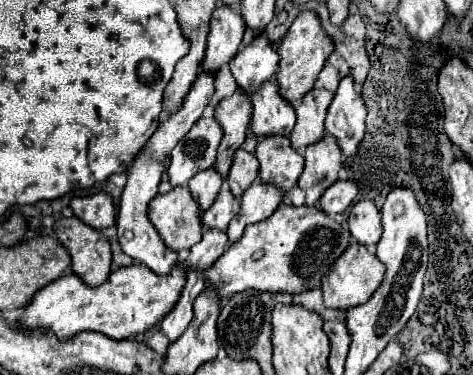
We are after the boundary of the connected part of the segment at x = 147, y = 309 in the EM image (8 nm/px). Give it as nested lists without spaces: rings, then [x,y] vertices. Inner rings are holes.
[[[177,262],[177,268],[173,268],[169,276],[157,276],[143,264],[131,264],[111,272],[109,280],[101,286],[87,286],[79,276],[67,274],[41,288],[35,300],[27,304],[19,322],[29,328],[41,326],[53,330],[57,338],[69,338],[81,330],[101,332],[113,340],[133,338],[135,334],[147,332],[173,310],[185,286],[185,272],[183,262]]]

